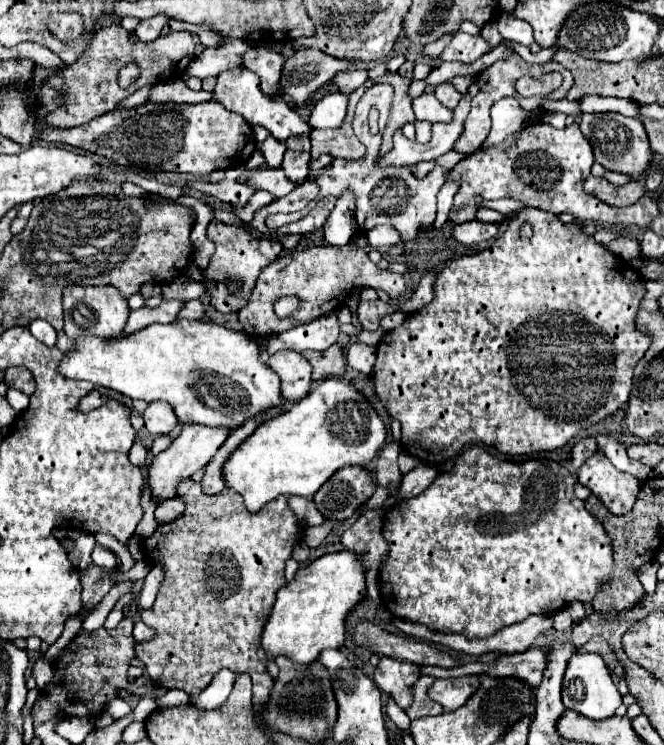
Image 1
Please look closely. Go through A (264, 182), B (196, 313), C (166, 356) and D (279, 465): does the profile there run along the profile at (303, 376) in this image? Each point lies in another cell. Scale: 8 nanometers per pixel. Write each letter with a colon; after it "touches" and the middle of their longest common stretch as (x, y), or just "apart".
A: apart
B: apart
C: touches (279, 379)
D: touches (303, 397)

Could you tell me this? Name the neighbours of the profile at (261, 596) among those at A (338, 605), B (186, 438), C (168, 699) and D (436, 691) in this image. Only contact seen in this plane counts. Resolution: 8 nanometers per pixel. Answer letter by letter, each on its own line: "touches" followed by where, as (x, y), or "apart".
A: touches (267, 620)
B: touches (179, 484)
C: touches (180, 690)
D: apart

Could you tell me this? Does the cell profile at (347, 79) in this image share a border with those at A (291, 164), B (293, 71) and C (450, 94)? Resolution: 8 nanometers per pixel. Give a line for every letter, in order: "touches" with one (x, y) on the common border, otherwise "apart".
A: apart
B: touches (339, 72)
C: apart

